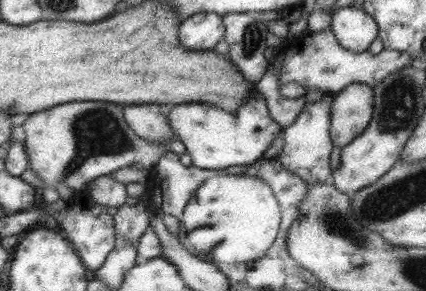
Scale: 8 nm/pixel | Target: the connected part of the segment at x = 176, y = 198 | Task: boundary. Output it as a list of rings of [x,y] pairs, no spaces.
[[[168,150],[156,160],[153,166],[147,169],[145,195],[147,196],[149,205],[154,209],[155,213],[168,213],[179,218],[192,192],[202,181],[204,181],[204,179],[209,178],[210,175],[214,175],[216,171],[200,169],[192,164],[184,166],[178,159],[179,156],[176,153]]]

